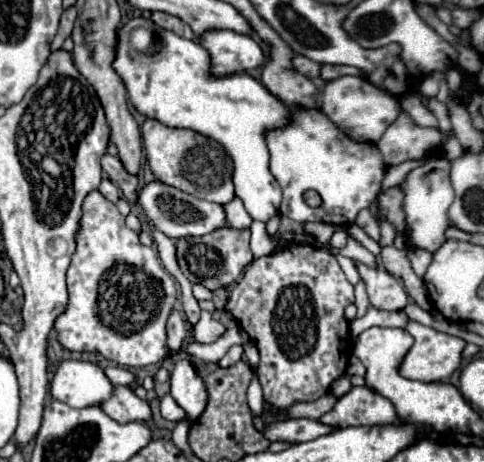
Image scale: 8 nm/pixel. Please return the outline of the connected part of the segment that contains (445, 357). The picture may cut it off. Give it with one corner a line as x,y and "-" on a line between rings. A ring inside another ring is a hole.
410,322
406,330
414,336
414,346
408,350
404,362
400,364
400,374
410,380
420,380
420,382
438,382
448,378
458,366
462,364
462,350
466,346
466,340
458,336
450,336
444,332
438,332
434,328
422,326
418,322

